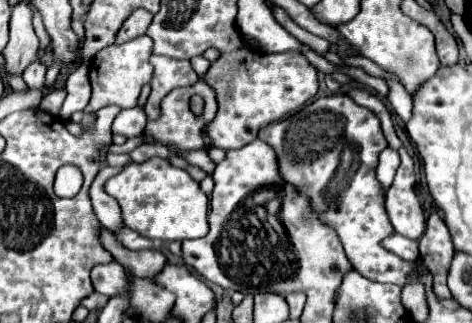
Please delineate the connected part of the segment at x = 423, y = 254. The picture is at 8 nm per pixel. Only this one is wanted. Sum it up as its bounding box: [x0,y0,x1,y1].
[420,213,456,299]

